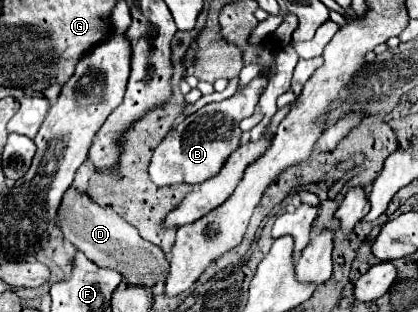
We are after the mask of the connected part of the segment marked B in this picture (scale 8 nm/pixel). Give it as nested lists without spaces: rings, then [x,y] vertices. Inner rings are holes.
[[[257,76],[243,92],[215,104],[207,104],[199,108],[195,114],[183,118],[169,134],[167,138],[155,148],[151,164],[149,164],[149,176],[155,184],[167,186],[167,184],[203,184],[205,180],[219,174],[225,160],[233,150],[239,146],[239,122],[255,112],[259,94],[267,86],[267,80],[263,76]]]

